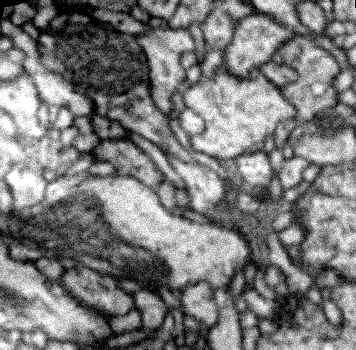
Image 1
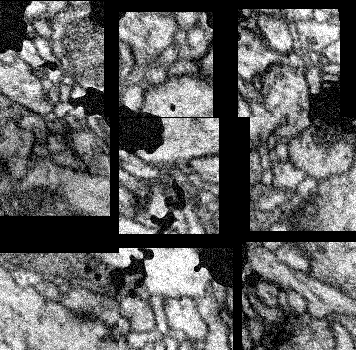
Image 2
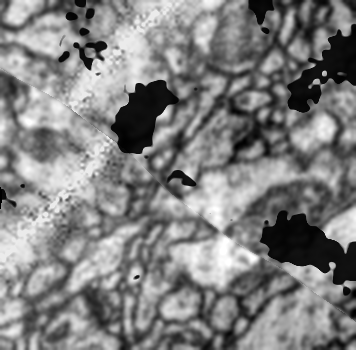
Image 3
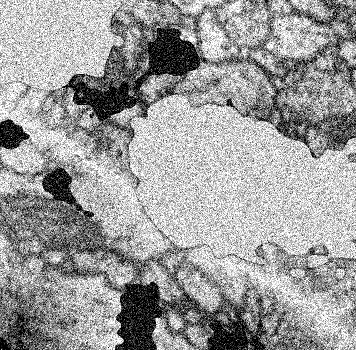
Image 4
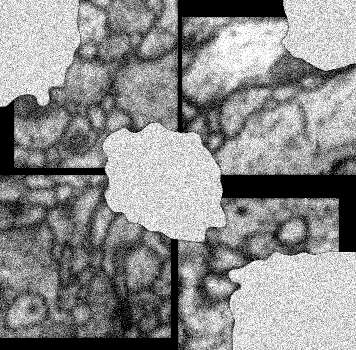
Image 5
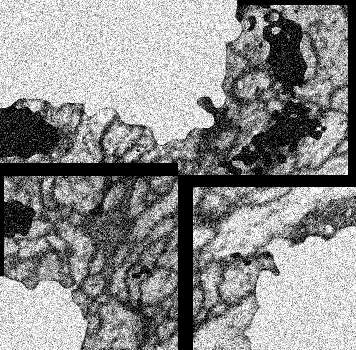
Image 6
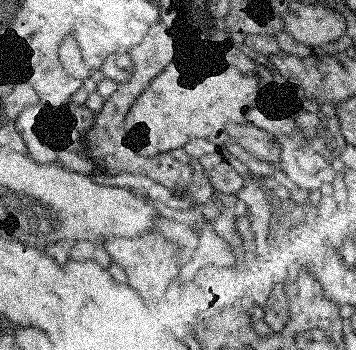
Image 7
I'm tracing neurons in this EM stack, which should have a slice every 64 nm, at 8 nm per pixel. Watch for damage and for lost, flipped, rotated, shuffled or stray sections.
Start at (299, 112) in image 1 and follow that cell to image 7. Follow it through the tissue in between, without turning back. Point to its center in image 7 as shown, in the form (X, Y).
(324, 80)

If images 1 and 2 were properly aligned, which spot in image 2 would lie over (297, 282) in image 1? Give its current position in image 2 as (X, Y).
(297, 302)

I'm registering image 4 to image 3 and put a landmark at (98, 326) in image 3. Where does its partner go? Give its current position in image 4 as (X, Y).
(286, 318)

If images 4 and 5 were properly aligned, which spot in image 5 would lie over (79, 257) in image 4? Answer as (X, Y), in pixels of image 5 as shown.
(270, 96)

